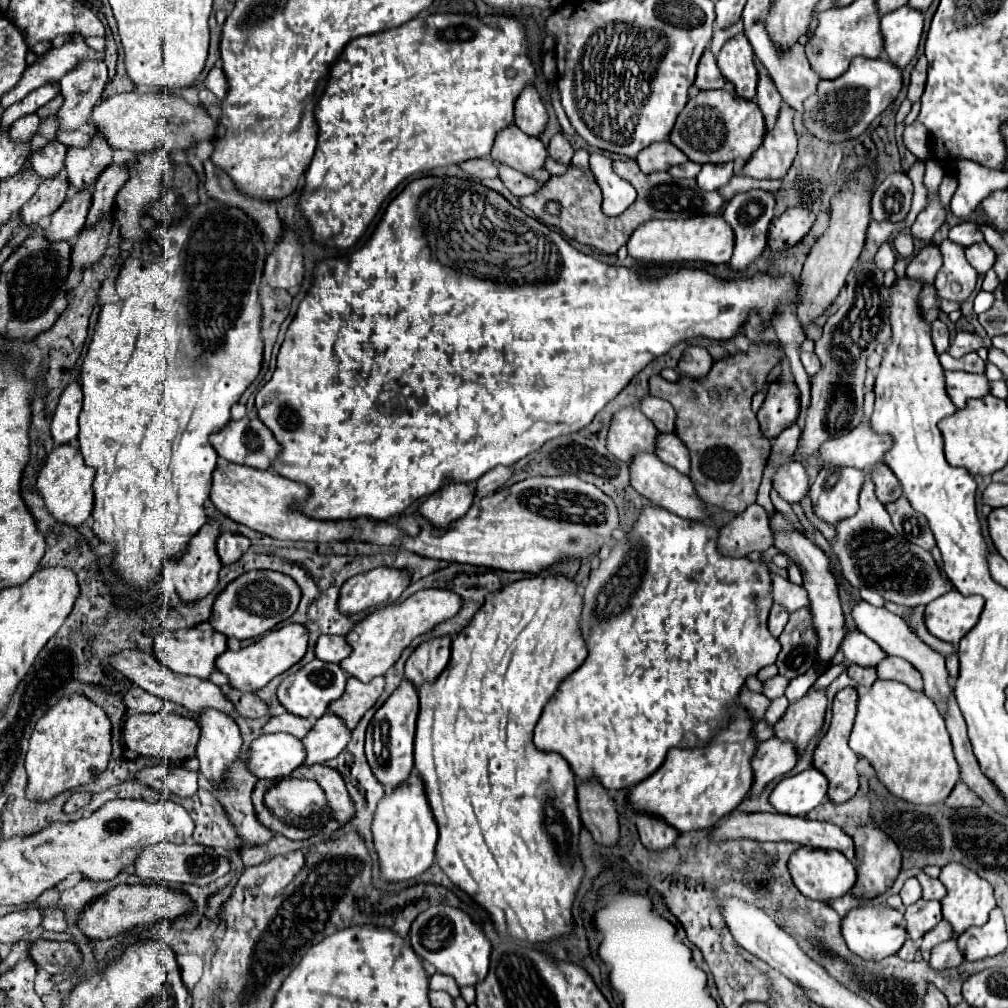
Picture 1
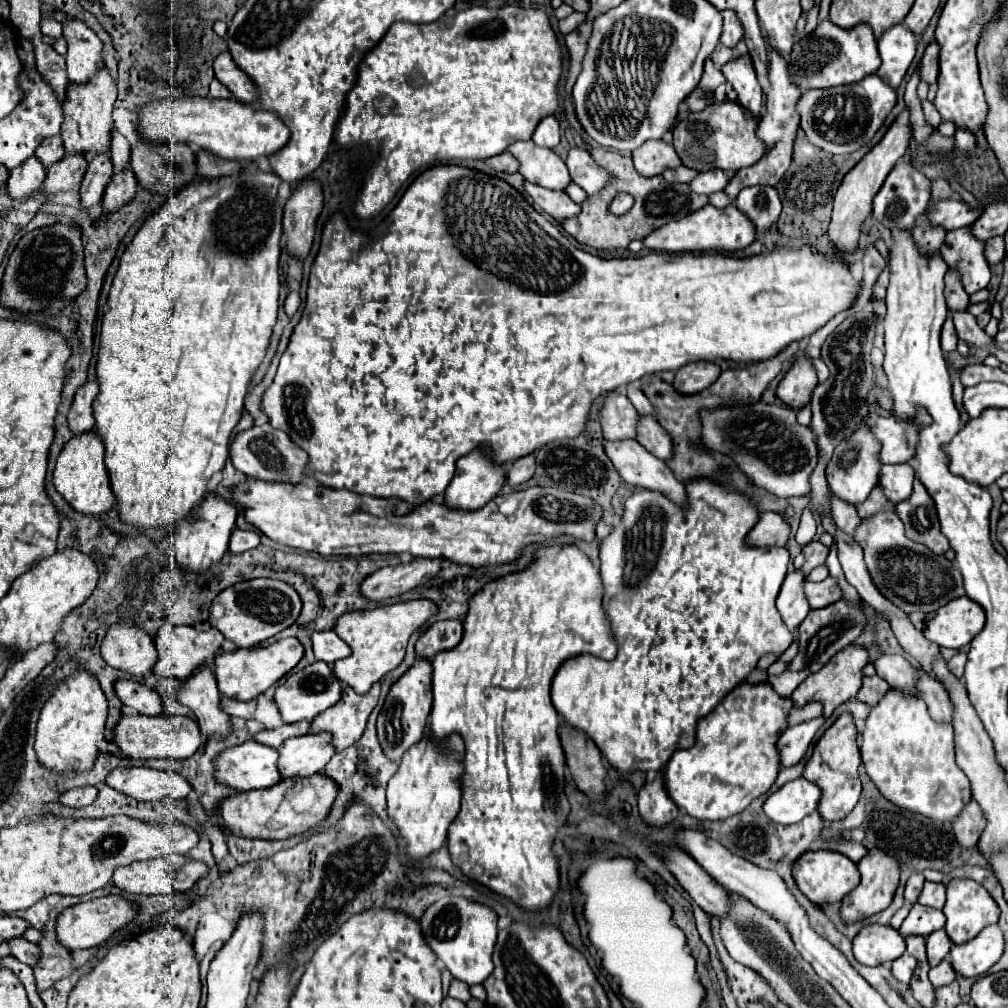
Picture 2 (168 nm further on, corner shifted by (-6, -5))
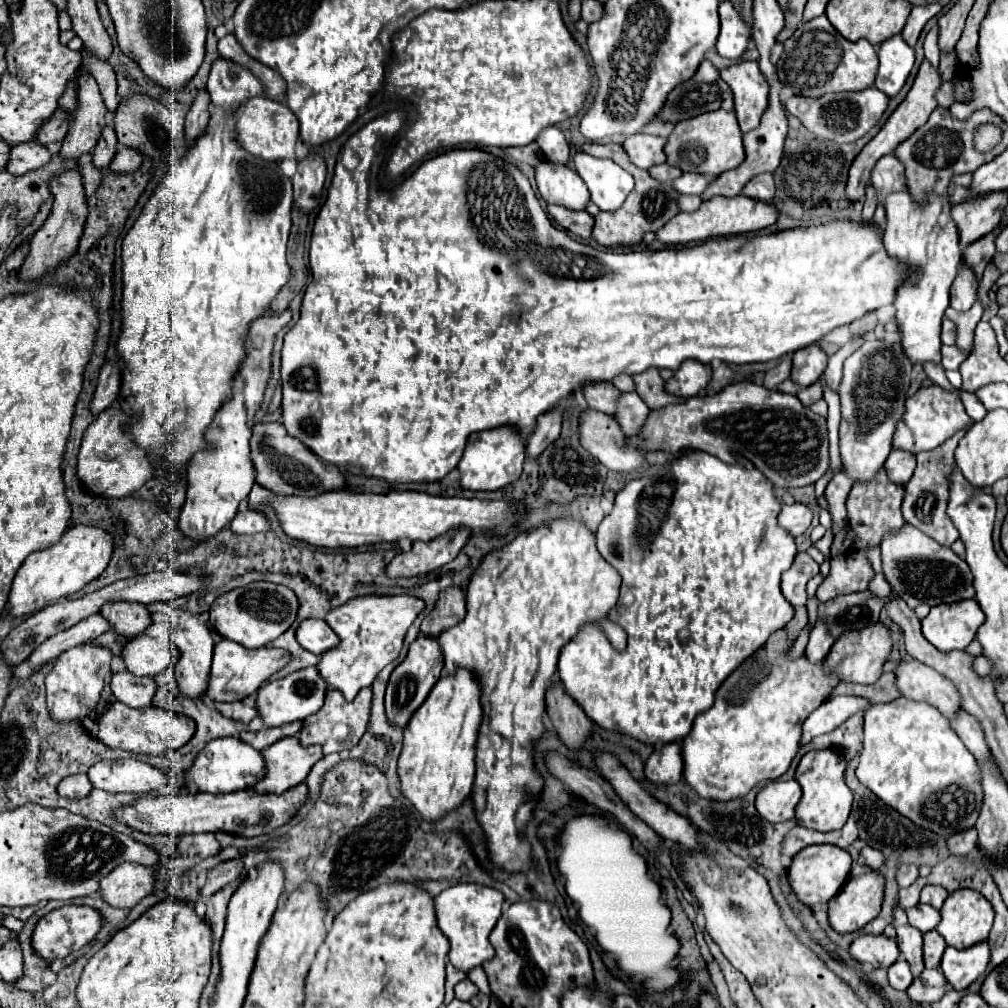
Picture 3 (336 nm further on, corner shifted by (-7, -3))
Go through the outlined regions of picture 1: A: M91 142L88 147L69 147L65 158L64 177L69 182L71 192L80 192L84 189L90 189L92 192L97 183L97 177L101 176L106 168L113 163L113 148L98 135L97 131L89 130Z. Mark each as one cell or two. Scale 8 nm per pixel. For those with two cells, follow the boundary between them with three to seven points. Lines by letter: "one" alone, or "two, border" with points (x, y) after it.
A: one

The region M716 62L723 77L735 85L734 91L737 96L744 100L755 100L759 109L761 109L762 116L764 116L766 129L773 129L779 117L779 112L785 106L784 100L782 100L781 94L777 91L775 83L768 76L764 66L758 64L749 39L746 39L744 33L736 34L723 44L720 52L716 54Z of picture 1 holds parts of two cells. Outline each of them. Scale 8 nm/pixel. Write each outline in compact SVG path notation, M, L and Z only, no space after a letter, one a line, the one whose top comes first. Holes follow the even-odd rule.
M744 33L727 40L716 54L716 62L723 77L732 82L737 96L755 100L758 85L757 59Z
M757 64L757 67L759 79L755 101L759 105L759 109L761 109L762 116L764 116L766 129L770 130L774 128L779 112L785 106L784 100L782 100L781 94L777 91L775 83L768 76L764 66Z

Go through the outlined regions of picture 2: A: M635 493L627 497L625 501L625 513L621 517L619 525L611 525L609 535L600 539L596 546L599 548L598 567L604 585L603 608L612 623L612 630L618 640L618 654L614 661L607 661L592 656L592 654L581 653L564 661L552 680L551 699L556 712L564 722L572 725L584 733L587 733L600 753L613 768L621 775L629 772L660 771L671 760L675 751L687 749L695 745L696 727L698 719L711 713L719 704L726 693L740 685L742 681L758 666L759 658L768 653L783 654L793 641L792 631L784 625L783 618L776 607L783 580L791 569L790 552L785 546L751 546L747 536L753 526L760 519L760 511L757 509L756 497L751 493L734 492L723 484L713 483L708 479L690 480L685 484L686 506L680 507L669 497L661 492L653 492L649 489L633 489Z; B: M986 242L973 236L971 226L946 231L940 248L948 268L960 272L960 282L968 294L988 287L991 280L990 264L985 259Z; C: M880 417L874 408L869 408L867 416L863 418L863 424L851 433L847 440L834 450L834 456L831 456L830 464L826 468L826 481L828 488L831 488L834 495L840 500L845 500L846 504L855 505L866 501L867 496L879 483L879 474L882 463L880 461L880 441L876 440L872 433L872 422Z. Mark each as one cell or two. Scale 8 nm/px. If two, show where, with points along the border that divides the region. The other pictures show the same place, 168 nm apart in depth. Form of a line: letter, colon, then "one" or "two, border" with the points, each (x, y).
A: one
B: one
C: one

